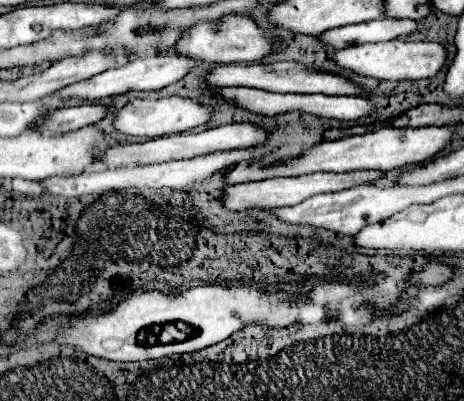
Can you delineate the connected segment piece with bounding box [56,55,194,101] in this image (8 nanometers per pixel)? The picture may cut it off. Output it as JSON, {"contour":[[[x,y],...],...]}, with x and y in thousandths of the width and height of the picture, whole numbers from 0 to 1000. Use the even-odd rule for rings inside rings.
{"contour":[[[353,137],[353,142],[293,142],[289,152],[272,157],[259,172],[241,172],[241,177],[224,177],[198,197],[147,212],[138,222],[129,222],[121,237],[129,247],[181,247],[181,252],[216,252],[224,242],[241,242],[241,237],[263,237],[276,227],[332,227],[332,222],[353,222],[371,207],[379,207],[384,197],[392,197],[397,187],[405,187],[418,167],[418,147],[397,147],[397,142],[379,142],[379,137]]]}

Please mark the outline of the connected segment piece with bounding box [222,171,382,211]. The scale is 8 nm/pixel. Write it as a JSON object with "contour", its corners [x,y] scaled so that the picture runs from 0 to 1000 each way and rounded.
{"contour":[[[754,426],[754,431],[672,431],[672,436],[647,436],[647,441],[599,441],[599,446],[573,446],[556,456],[522,456],[522,461],[496,461],[478,476],[478,511],[496,526],[530,526],[530,521],[586,521],[586,516],[621,516],[638,511],[681,481],[711,481],[711,476],[737,476],[767,461],[789,461],[815,446],[823,426]]]}

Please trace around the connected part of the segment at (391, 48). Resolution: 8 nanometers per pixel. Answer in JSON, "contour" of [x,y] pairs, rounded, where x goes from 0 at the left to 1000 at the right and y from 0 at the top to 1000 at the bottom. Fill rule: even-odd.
{"contour":[[[845,97],[845,102],[828,102],[828,107],[810,107],[810,112],[767,112],[767,122],[724,127],[720,152],[737,172],[750,172],[767,187],[802,192],[815,202],[918,197],[918,192],[935,192],[953,172],[953,162],[961,157],[961,132],[957,132],[953,112],[940,112],[940,107],[884,107],[884,102]]]}

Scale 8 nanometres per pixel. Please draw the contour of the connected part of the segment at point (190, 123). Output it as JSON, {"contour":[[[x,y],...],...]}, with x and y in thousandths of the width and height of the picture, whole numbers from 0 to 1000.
{"contour":[[[353,242],[353,247],[280,247],[246,292],[241,317],[280,342],[349,342],[371,332],[397,332],[414,317],[440,312],[457,292],[457,272],[427,262],[414,247],[397,242]]]}

